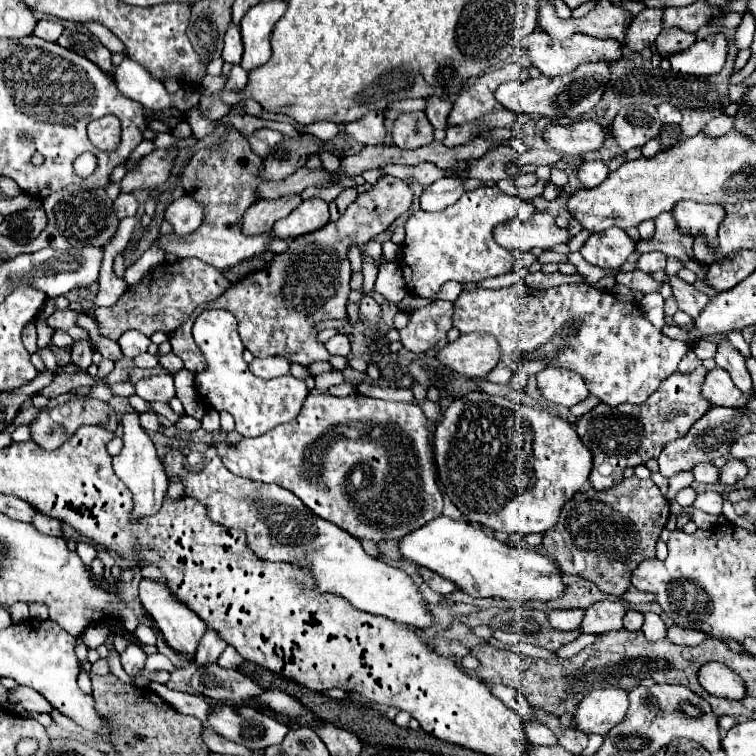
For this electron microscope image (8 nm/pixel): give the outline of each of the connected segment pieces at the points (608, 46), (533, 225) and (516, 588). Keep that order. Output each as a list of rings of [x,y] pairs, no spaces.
[[[536,31],[526,37],[526,49],[528,49],[532,65],[538,67],[542,71],[542,75],[546,75],[546,77],[572,73],[582,63],[598,63],[598,61],[614,63],[624,57],[622,47],[620,47],[620,43],[616,43],[616,39],[596,39],[596,37],[580,35],[580,33],[572,35],[568,41],[556,41],[556,39],[548,39],[548,35],[544,35],[542,31]]]
[[[536,211],[528,221],[510,219],[494,231],[498,245],[510,251],[530,251],[534,247],[554,247],[558,243],[568,243],[568,231],[554,223],[554,217],[546,211]]]
[[[436,517],[430,523],[426,523],[424,527],[408,533],[402,541],[400,541],[400,553],[414,561],[420,567],[432,569],[434,573],[450,579],[452,583],[456,583],[458,589],[462,589],[464,593],[472,595],[472,597],[498,597],[498,599],[510,599],[510,601],[552,601],[558,599],[560,595],[564,595],[564,581],[562,581],[562,573],[560,569],[542,553],[534,551],[534,549],[522,549],[522,547],[512,547],[508,543],[498,541],[496,537],[488,535],[480,525],[472,525],[472,523],[464,523],[464,521],[454,521],[448,517]]]

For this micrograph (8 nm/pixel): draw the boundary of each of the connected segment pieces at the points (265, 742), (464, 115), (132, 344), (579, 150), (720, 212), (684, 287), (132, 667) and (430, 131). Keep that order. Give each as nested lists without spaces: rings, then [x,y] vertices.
[[[216,707],[216,713],[208,715],[208,725],[228,741],[240,743],[248,749],[264,751],[270,745],[278,745],[284,741],[290,731],[286,725],[268,717],[262,711],[252,707]]]
[[[510,63],[502,69],[478,77],[476,83],[456,99],[454,109],[448,117],[448,125],[464,125],[476,121],[478,117],[494,109],[500,109],[500,103],[494,99],[496,87],[508,81],[526,81],[526,79],[528,79],[528,69]]]
[[[126,331],[120,339],[118,339],[118,345],[122,347],[122,353],[130,359],[134,359],[136,355],[144,353],[150,345],[150,339],[138,331]]]
[[[576,121],[572,125],[550,125],[542,139],[558,153],[584,155],[596,151],[604,143],[604,129],[596,121]]]
[[[680,201],[674,207],[674,217],[676,217],[680,229],[690,237],[696,237],[696,235],[702,233],[712,249],[718,247],[716,233],[718,233],[718,227],[720,227],[724,215],[726,213],[724,213],[724,209],[720,205]]]
[[[656,271],[656,273],[652,273],[652,277],[668,283],[672,287],[672,293],[674,293],[674,299],[678,303],[678,309],[686,311],[692,317],[698,317],[698,313],[708,303],[708,295],[706,293],[698,291],[694,285],[684,283],[678,275],[666,275],[664,271]]]
[[[128,645],[126,651],[120,655],[120,659],[128,675],[138,675],[146,665],[146,653],[138,645]]]
[[[424,111],[418,113],[402,113],[394,121],[392,139],[400,149],[418,149],[434,139],[434,127],[428,123]]]

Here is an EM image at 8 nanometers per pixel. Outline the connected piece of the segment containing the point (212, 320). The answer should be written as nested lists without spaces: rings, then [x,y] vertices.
[[[204,309],[196,321],[194,321],[194,341],[200,347],[200,351],[204,353],[204,357],[208,359],[208,369],[196,375],[196,391],[200,393],[200,397],[204,399],[206,405],[210,405],[216,411],[228,411],[234,421],[236,421],[236,431],[242,433],[244,437],[258,437],[270,429],[274,429],[280,423],[288,423],[292,419],[296,419],[296,415],[300,413],[300,407],[304,405],[304,399],[308,395],[306,383],[300,379],[294,379],[290,373],[278,379],[258,379],[250,373],[248,363],[242,359],[244,353],[244,345],[240,341],[238,335],[238,323],[236,317],[230,311],[224,309]]]

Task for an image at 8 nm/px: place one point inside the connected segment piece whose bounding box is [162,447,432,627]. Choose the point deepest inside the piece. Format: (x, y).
(278, 527)

